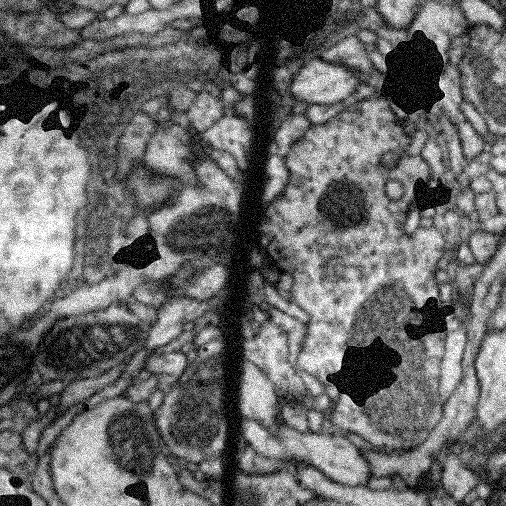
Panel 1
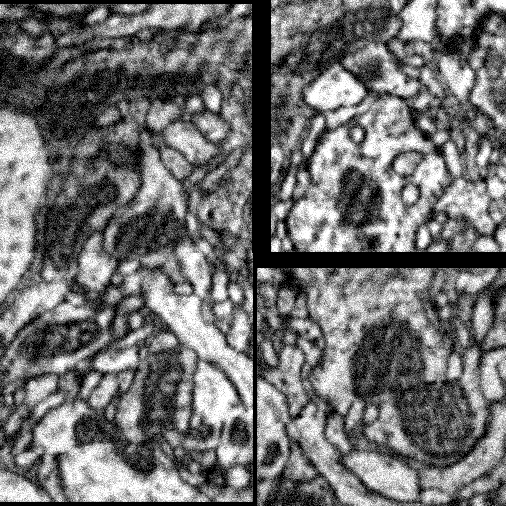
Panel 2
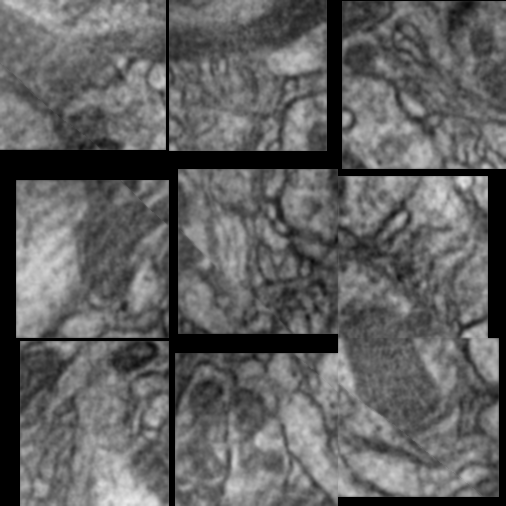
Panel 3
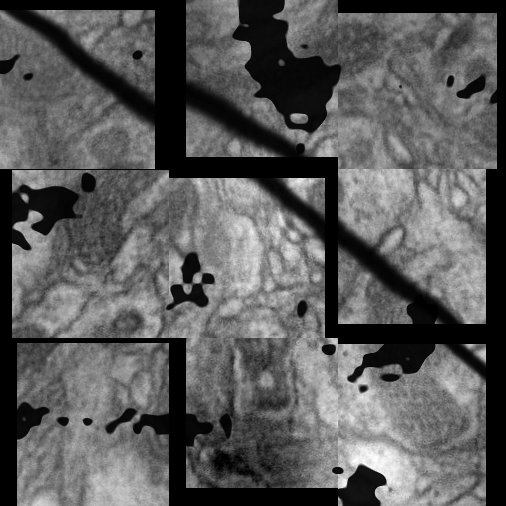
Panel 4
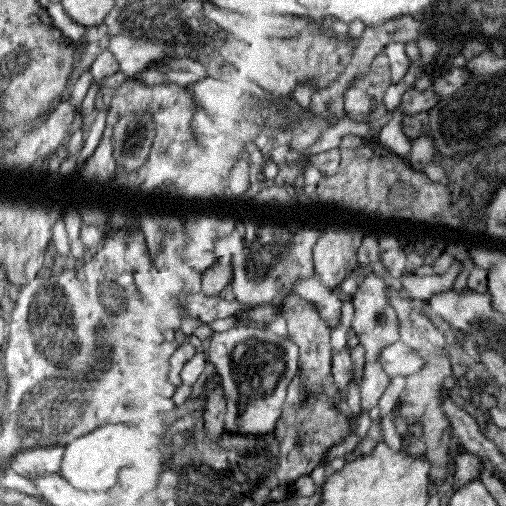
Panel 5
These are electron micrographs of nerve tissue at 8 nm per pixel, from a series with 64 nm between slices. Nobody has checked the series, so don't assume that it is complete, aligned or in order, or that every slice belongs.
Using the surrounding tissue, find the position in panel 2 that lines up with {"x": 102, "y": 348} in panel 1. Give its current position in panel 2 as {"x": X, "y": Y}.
{"x": 61, "y": 344}

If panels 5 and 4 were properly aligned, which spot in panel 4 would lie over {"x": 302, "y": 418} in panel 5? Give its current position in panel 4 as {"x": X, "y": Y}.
{"x": 214, "y": 389}

